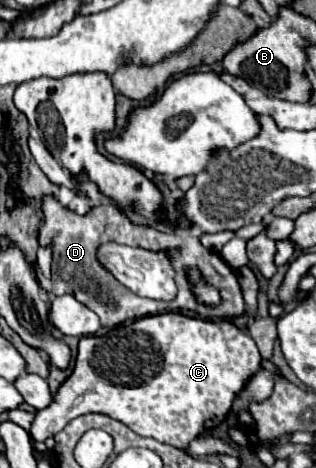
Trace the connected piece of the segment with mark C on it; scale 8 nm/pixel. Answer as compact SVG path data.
M178 312L138 318L132 324L108 330L104 336L84 336L78 346L76 368L72 376L54 394L54 404L36 412L28 430L30 440L44 442L56 436L72 418L84 414L104 414L134 430L138 436L154 438L162 444L188 452L188 444L202 432L216 428L230 414L234 398L260 370L260 352L248 332L238 330L228 320L200 320Z

